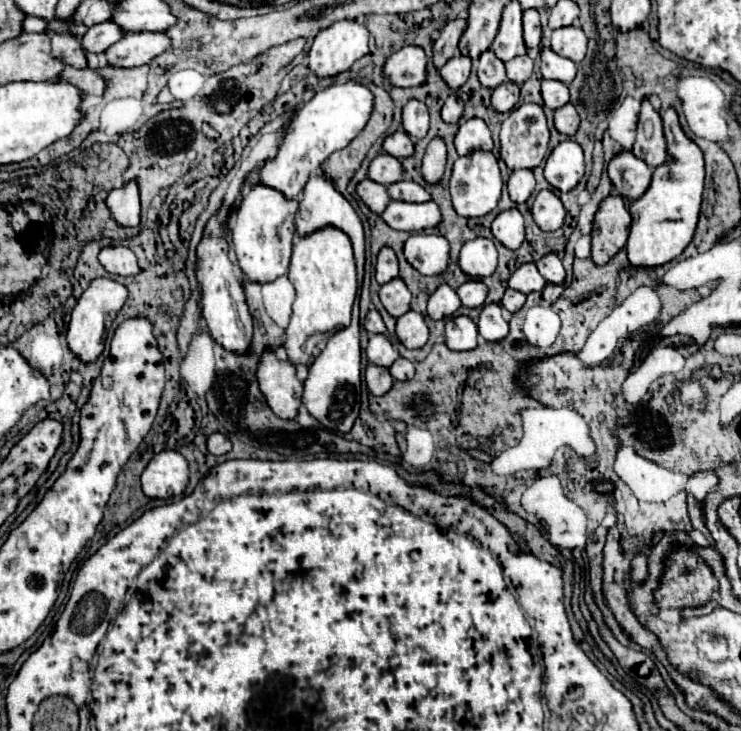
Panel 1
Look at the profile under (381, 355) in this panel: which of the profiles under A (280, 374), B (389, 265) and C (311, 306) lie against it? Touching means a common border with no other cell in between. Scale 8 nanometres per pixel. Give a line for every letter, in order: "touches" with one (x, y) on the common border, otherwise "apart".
A: apart
B: apart
C: apart

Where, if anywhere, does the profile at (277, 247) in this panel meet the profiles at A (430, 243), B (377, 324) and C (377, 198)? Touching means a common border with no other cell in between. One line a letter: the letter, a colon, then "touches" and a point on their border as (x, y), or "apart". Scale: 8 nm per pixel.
A: apart
B: apart
C: apart

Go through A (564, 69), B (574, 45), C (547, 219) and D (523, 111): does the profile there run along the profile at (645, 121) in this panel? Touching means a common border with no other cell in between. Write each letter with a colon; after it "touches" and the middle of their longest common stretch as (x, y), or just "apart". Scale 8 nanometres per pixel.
A: apart
B: apart
C: apart
D: apart

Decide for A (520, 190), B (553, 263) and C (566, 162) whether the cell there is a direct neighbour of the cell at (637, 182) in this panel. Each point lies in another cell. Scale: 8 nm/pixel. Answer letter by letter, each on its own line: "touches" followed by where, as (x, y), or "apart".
A: apart
B: apart
C: apart

